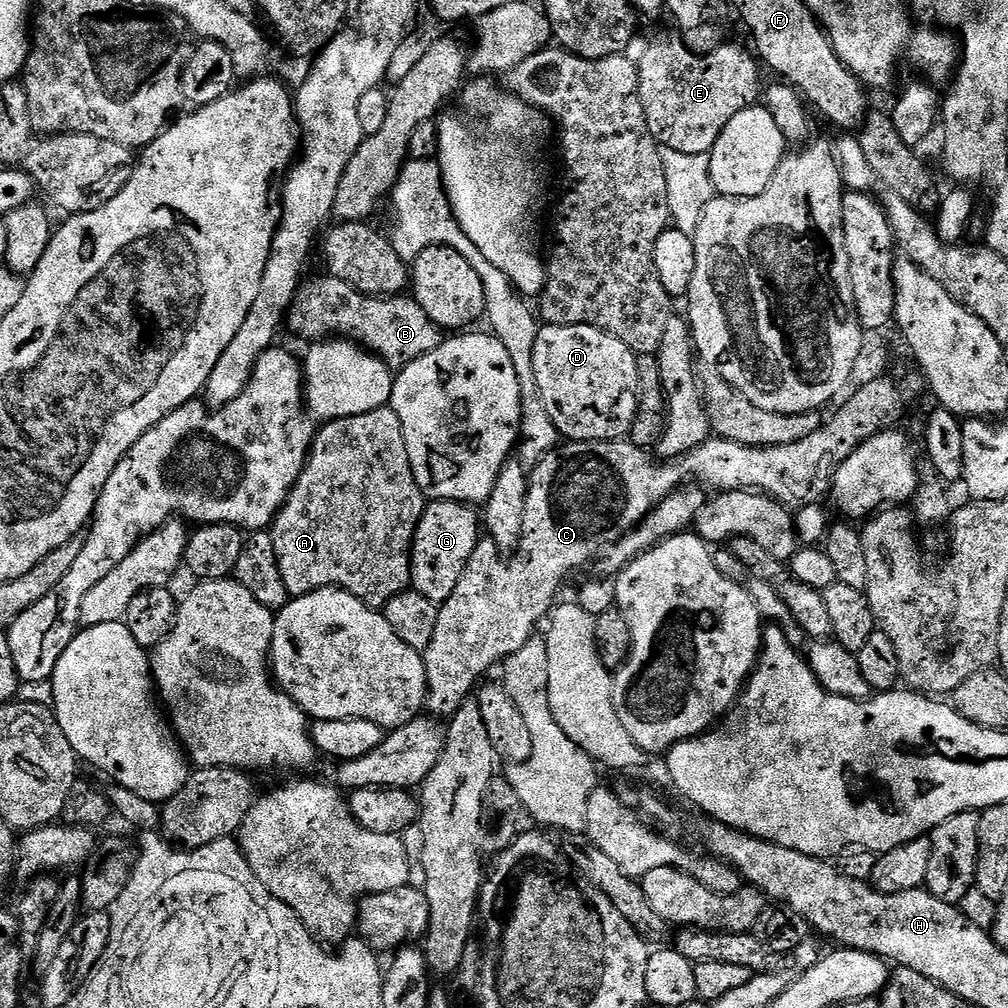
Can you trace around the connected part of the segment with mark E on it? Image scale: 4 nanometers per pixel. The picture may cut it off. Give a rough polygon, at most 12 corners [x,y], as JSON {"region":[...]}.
{"region":[[680,34],[638,56],[656,143],[709,154],[761,103],[740,44],[700,55]]}

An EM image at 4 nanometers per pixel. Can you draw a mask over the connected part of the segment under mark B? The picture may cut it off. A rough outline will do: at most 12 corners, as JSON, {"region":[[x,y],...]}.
{"region":[[329,274],[301,283],[286,328],[347,338],[393,370],[442,330],[411,295],[371,296]]}

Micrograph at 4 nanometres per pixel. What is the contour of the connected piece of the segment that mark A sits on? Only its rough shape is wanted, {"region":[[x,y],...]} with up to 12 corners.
{"region":[[391,406],[317,431],[270,525],[289,597],[383,609],[426,497]]}

